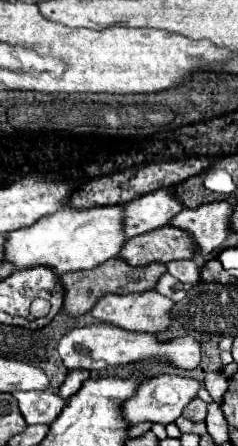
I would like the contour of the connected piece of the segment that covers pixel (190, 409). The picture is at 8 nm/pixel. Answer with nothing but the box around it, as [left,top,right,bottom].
[184,397,206,421]

